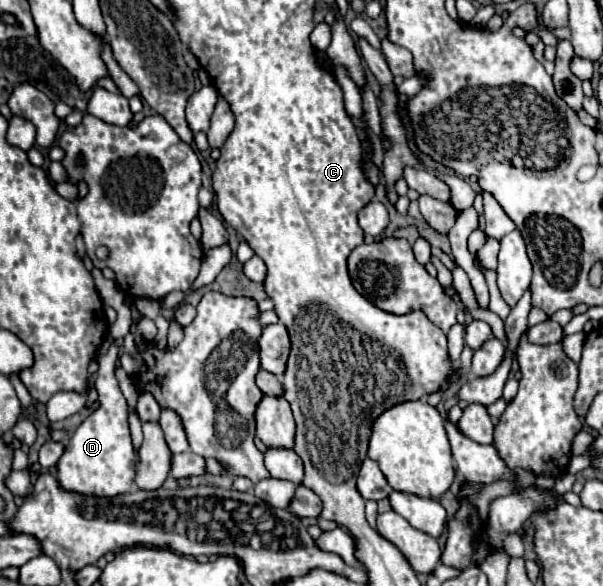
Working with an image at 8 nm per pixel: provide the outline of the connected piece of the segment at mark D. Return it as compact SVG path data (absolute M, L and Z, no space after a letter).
M112 346L108 354L104 354L98 364L98 408L76 428L70 436L66 450L58 462L58 482L66 490L74 490L80 494L96 494L96 496L116 496L132 490L134 480L134 444L128 428L128 412L126 400L118 388L114 378L114 366L118 360L118 348Z

